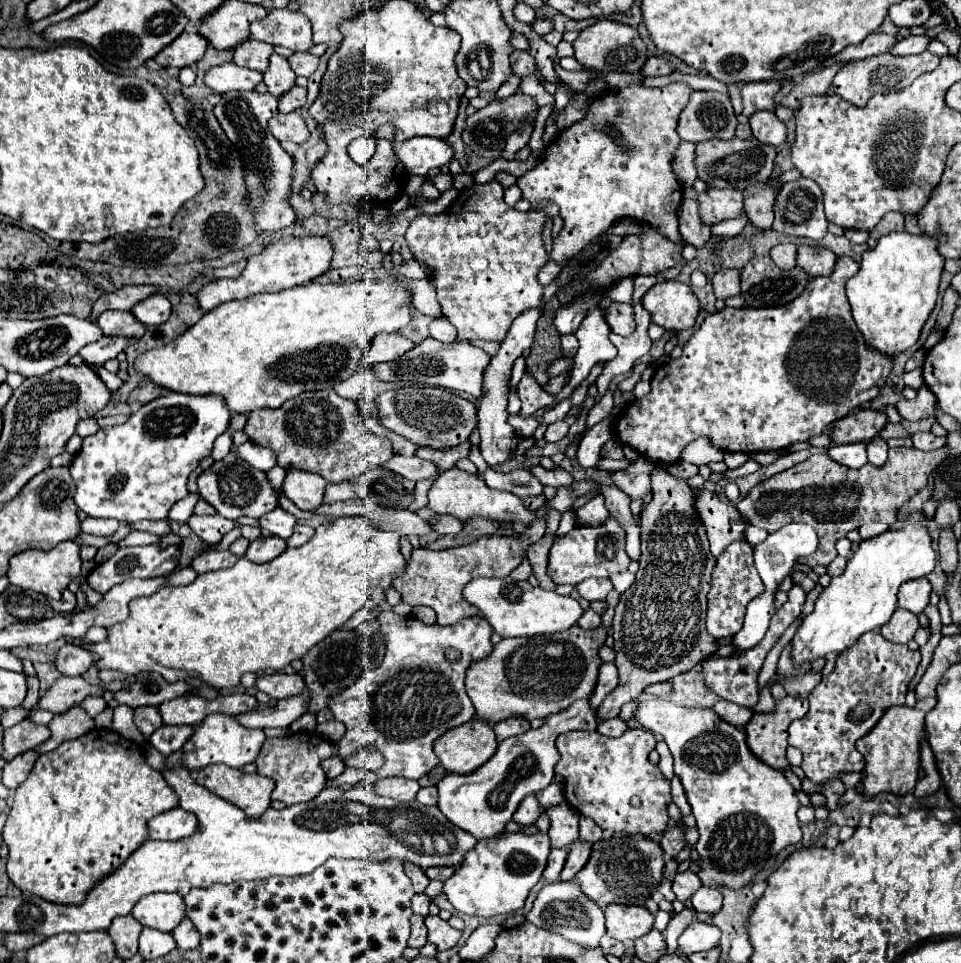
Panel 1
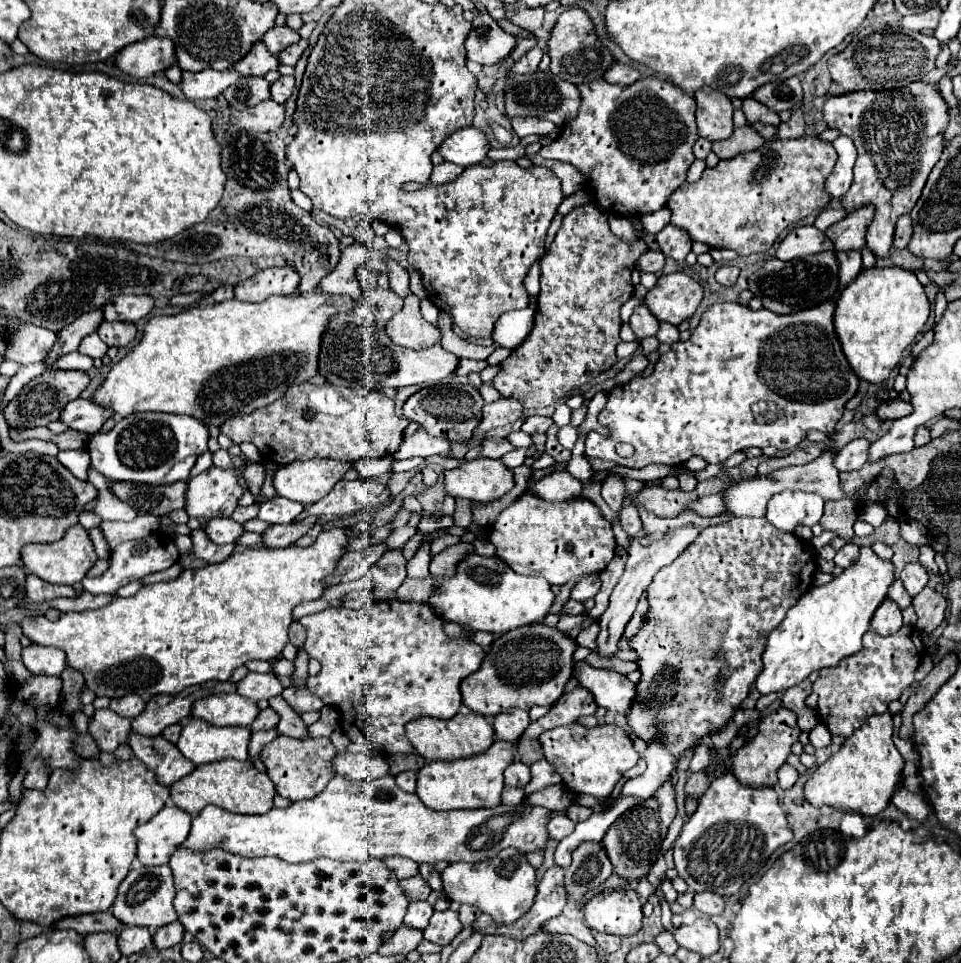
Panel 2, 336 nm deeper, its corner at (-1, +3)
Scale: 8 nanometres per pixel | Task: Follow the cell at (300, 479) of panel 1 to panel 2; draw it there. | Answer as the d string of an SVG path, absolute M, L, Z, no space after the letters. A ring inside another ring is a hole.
M330 458L296 460L292 464L276 468L272 486L278 496L308 506L326 496L350 468L350 462L334 462Z

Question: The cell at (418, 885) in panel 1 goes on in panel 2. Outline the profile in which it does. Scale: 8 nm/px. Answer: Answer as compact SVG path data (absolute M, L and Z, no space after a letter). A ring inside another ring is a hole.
M392 856L392 858L386 858L384 864L394 872L394 876L400 880L400 878L410 878L410 876L416 876L418 874L418 864L408 860L408 858L402 858L402 856Z

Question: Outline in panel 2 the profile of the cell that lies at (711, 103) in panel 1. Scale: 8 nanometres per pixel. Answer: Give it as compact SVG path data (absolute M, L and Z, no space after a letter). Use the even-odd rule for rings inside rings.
M708 86L698 90L694 98L698 102L698 110L696 110L698 134L710 142L730 138L730 134L734 132L734 124L732 124L734 108L730 104L730 98Z

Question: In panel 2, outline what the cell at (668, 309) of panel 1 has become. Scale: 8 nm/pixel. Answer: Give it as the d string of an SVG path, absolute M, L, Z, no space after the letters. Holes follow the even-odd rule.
M684 272L660 276L656 286L648 290L644 304L650 312L668 324L680 324L688 320L702 300L702 286Z

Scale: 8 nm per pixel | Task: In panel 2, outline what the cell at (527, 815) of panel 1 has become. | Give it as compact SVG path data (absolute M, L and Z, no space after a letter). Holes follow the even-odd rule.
M514 754L514 762L504 770L506 786L518 786L524 788L530 782L530 768L520 762L518 754Z

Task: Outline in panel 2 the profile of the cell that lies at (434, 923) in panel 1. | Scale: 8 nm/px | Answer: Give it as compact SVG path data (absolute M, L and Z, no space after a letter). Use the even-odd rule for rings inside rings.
M452 910L434 912L428 928L424 930L424 938L440 946L446 946L460 930L462 930L462 924L458 920L458 912L452 912Z

